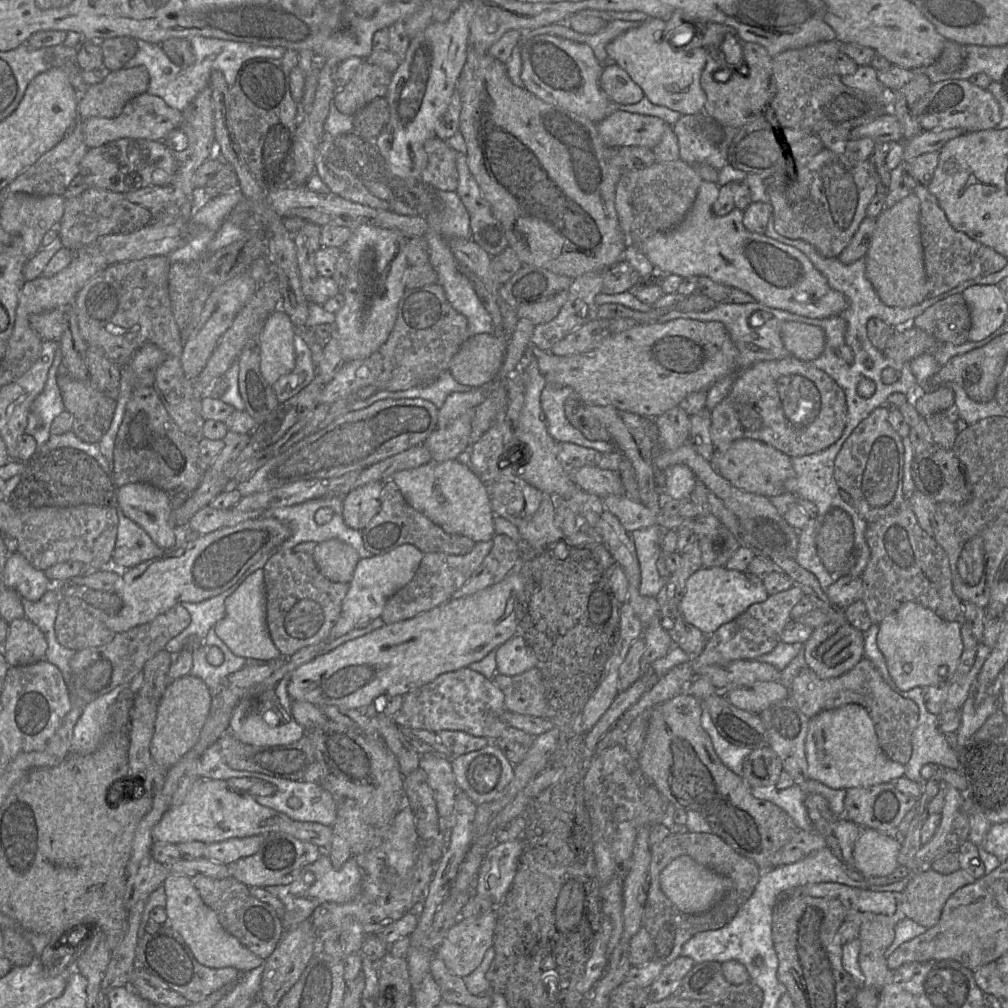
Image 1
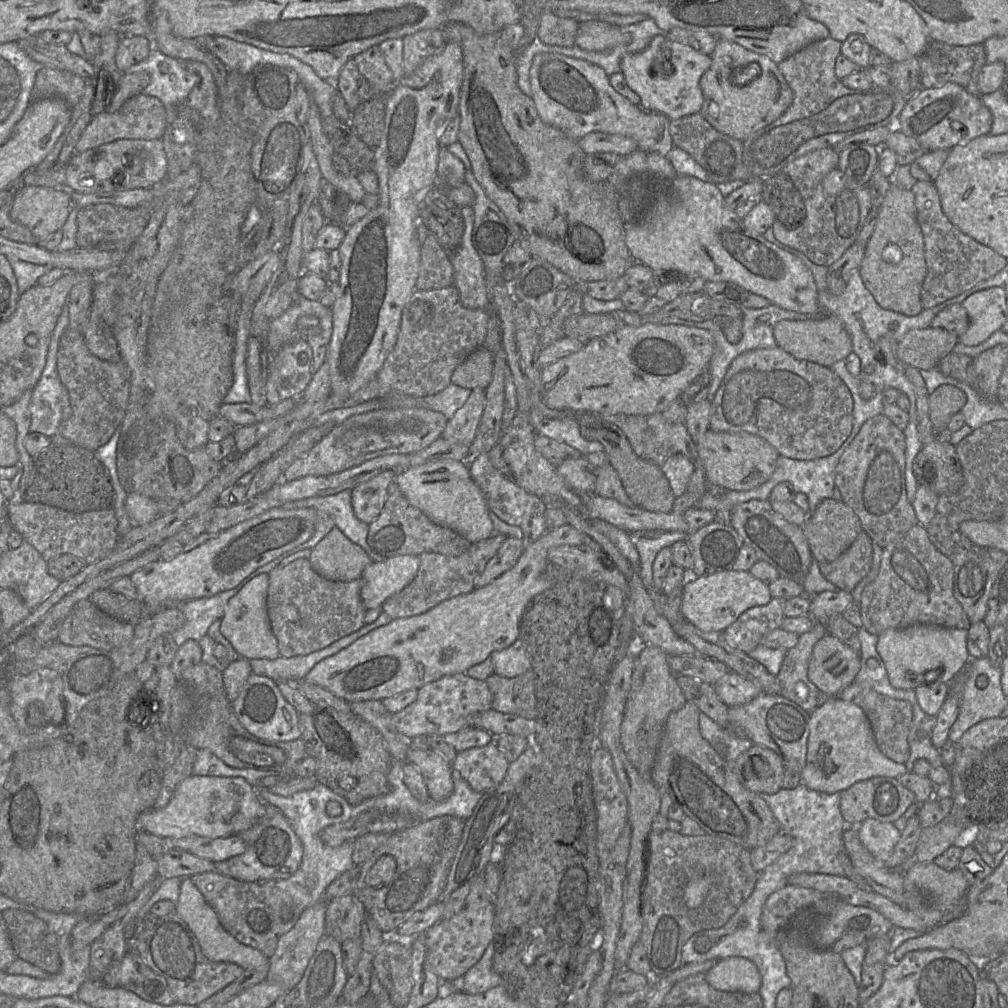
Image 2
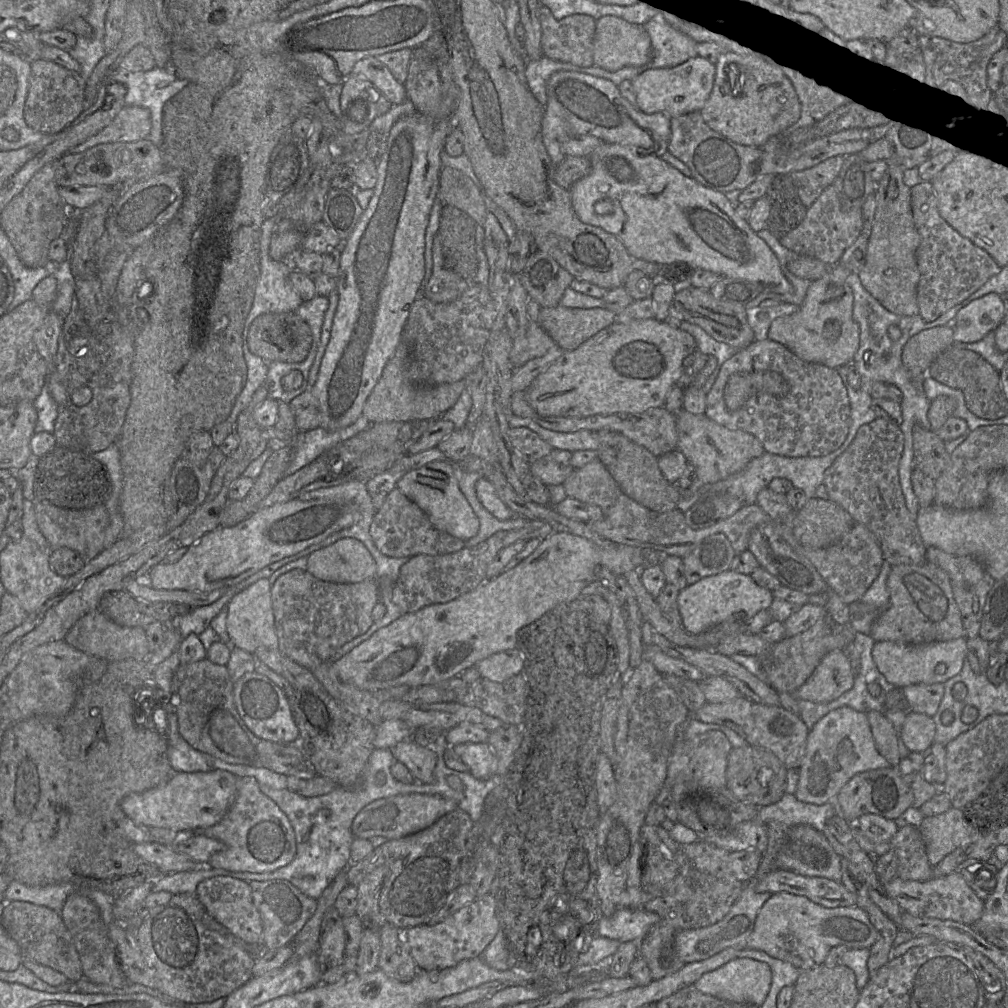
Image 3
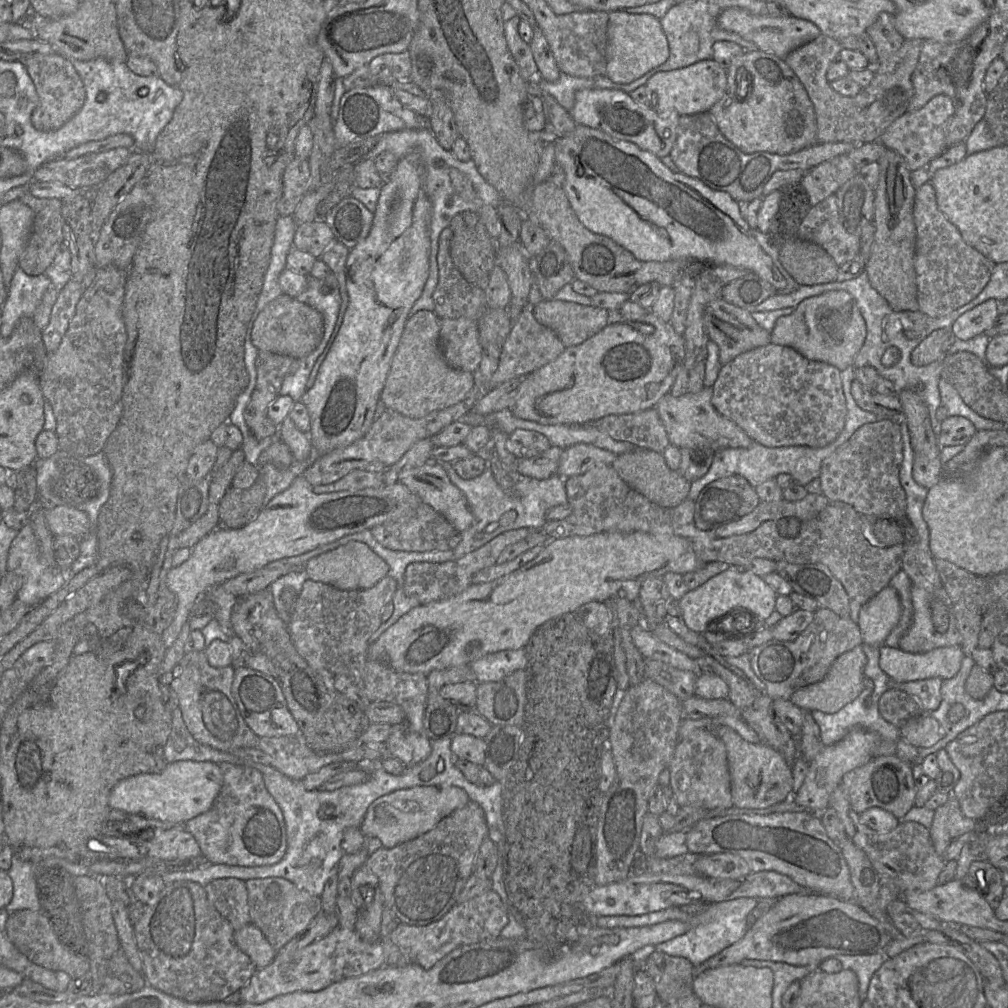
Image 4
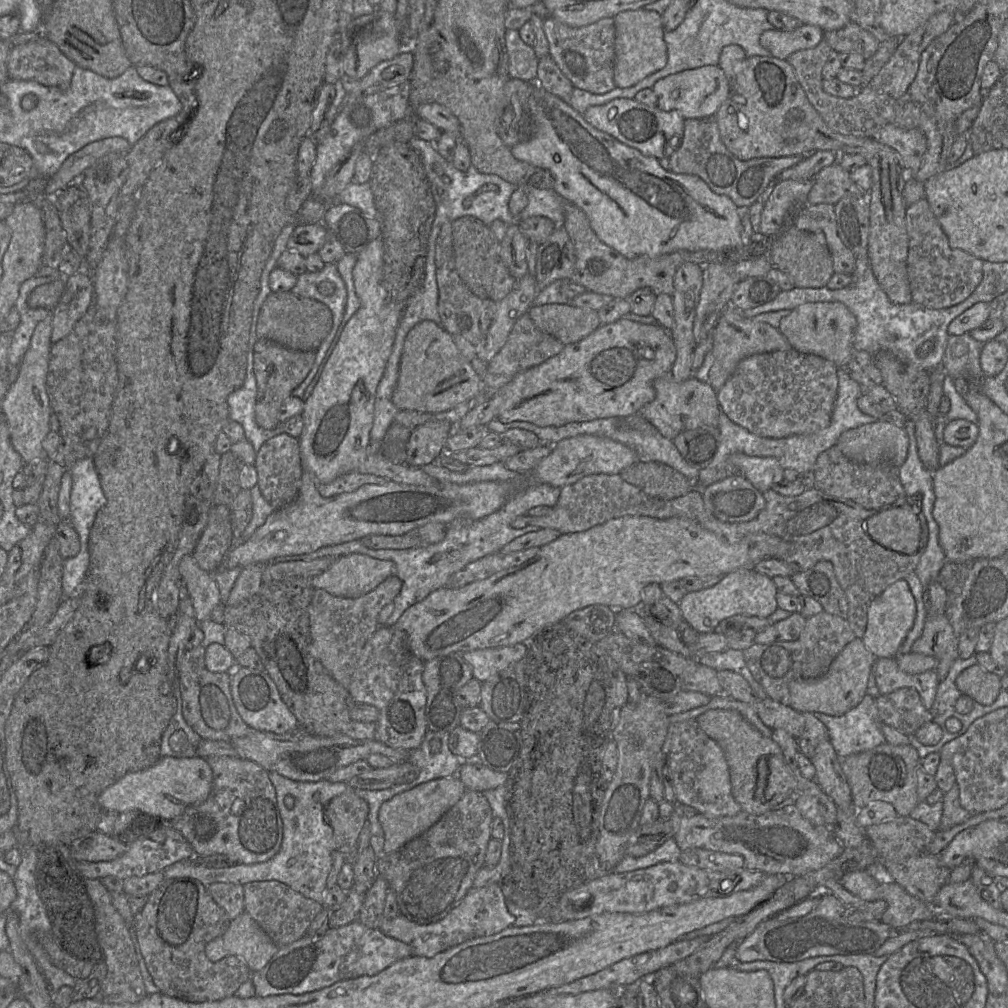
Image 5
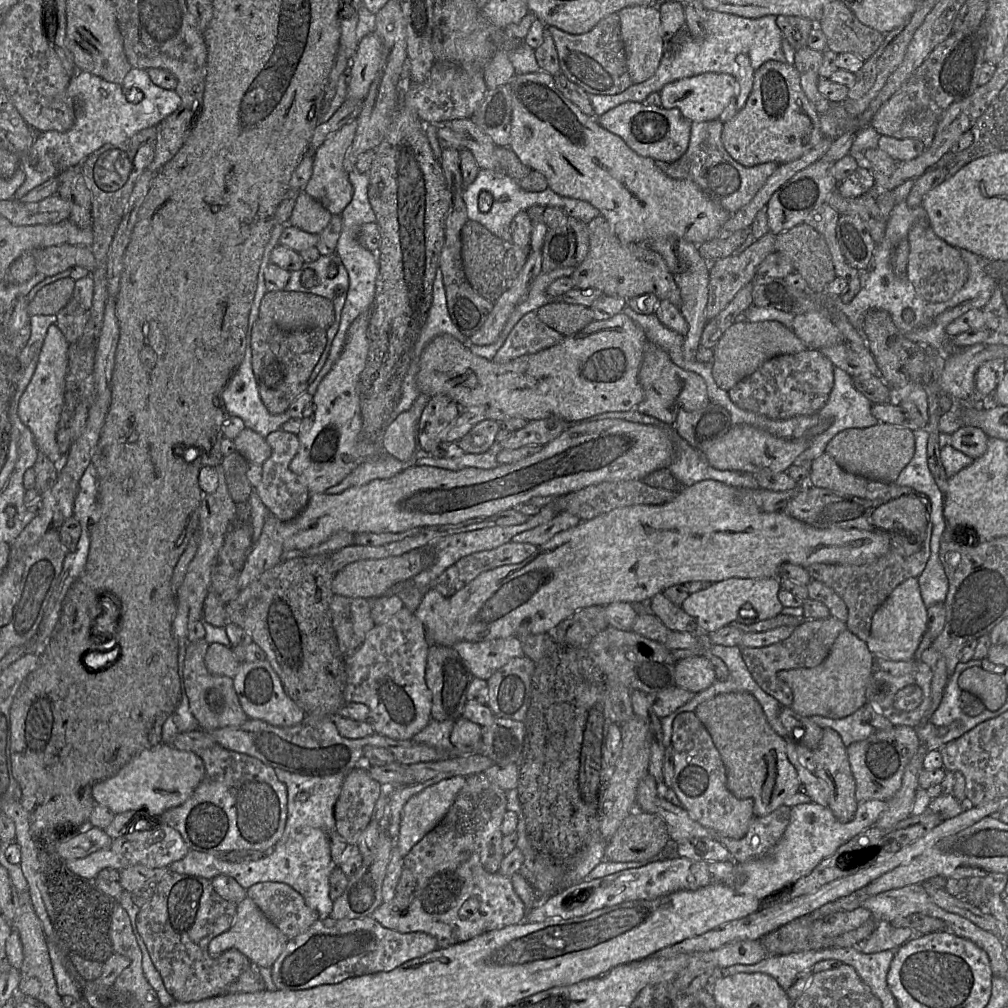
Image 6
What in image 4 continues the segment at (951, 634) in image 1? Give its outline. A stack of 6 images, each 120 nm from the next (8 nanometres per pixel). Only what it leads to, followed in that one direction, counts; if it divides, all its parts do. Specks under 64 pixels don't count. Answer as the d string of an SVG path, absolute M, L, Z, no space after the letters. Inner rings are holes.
M887 645L879 647L879 666L894 683L903 683L928 678L941 678L942 680L954 677L961 667L964 653L961 646L949 646L933 649L925 653L909 653L899 647Z

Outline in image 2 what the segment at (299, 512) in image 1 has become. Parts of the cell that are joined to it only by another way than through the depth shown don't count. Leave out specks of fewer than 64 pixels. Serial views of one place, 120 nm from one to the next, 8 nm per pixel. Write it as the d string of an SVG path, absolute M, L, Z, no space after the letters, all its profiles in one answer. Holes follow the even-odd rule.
M344 490L334 495L328 495L323 497L310 497L296 501L288 501L282 504L283 509L295 510L301 508L312 508L316 511L317 520L315 529L312 536L304 543L292 548L281 554L278 558L281 558L279 563L280 567L283 567L294 560L300 558L309 559L311 555L311 547L316 546L330 531L333 529L340 530L347 538L352 542L359 545L373 561L373 556L369 552L373 552L367 543L367 536L369 525L360 521L354 514L351 504L351 490Z

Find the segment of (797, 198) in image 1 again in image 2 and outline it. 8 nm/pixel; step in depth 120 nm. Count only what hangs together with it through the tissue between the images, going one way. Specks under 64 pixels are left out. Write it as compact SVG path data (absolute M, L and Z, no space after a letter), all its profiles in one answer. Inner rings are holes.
M839 168L831 170L818 184L814 193L804 200L806 217L796 229L788 229L775 220L772 230L776 239L803 253L817 265L829 267L854 244L871 211L868 186L860 186L846 178Z

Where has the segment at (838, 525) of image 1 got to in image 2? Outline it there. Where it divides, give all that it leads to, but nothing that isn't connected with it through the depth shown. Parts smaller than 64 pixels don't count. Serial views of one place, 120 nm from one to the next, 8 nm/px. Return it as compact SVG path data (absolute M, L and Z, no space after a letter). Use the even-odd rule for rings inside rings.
M827 498L809 513L802 530L813 558L818 562L832 562L844 553L862 532L859 518L843 501Z

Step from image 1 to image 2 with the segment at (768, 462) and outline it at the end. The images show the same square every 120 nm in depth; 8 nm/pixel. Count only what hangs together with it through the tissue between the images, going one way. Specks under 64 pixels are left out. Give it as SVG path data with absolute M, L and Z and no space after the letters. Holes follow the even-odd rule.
M708 429L695 442L707 485L723 490L749 491L766 482L776 468L777 450L765 439L746 432L714 432Z

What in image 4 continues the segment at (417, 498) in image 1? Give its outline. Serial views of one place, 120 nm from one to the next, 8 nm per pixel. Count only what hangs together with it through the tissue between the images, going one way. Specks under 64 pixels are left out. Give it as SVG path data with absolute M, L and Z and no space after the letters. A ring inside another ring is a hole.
M423 464L403 473L399 482L444 516L458 532L473 524L465 495L450 481L443 464Z

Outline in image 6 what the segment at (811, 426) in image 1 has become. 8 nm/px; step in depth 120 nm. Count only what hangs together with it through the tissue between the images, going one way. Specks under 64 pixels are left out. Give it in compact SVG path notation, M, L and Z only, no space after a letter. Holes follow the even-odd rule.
M807 349L764 362L754 373L728 391L739 408L772 420L786 420L817 413L827 402L834 385L834 365L819 350Z

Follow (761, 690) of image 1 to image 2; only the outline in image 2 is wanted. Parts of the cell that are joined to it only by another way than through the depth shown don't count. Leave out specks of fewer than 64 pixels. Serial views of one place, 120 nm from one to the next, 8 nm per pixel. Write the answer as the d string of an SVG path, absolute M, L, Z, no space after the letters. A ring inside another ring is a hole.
M728 672L713 685L719 699L728 707L749 703L762 693L753 682Z

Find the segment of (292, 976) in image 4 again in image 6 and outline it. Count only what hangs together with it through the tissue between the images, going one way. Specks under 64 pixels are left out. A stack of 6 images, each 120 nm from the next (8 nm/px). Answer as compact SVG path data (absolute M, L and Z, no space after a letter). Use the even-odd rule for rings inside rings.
M372 917L315 921L306 931L289 939L271 966L277 990L300 991L346 979L388 972L438 949L437 940L424 932L399 933L383 927Z

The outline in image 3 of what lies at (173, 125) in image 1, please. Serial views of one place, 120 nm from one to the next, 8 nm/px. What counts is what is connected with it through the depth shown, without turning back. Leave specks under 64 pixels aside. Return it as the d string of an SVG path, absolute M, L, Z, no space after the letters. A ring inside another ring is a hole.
M124 106L108 126L70 151L81 153L105 143L137 142L147 139L150 130L151 115L147 108Z

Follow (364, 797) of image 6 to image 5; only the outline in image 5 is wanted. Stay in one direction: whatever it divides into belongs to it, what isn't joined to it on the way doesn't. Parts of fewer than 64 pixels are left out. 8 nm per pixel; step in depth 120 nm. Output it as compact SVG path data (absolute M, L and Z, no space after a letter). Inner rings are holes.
M348 786L345 792L334 797L325 807L325 821L333 829L336 849L344 854L350 853L356 847L369 812L367 802L359 797L355 790Z

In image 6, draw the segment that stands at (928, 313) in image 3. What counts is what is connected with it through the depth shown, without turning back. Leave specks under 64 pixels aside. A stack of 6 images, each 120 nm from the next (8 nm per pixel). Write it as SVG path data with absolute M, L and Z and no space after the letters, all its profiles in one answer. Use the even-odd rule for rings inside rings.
M914 224L908 232L907 278L915 291L929 302L945 302L958 292L968 278L968 267L959 249L940 239L928 224Z

